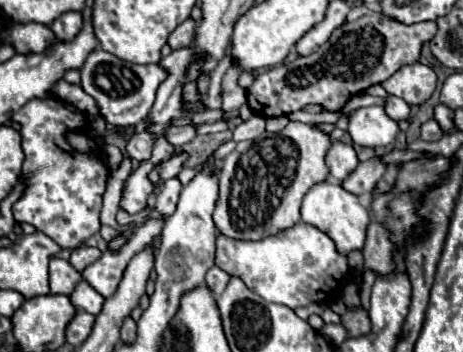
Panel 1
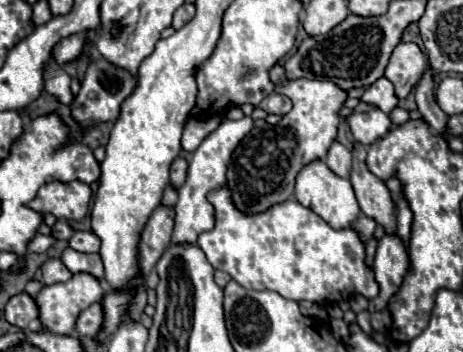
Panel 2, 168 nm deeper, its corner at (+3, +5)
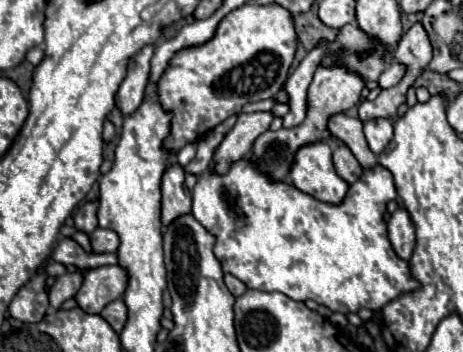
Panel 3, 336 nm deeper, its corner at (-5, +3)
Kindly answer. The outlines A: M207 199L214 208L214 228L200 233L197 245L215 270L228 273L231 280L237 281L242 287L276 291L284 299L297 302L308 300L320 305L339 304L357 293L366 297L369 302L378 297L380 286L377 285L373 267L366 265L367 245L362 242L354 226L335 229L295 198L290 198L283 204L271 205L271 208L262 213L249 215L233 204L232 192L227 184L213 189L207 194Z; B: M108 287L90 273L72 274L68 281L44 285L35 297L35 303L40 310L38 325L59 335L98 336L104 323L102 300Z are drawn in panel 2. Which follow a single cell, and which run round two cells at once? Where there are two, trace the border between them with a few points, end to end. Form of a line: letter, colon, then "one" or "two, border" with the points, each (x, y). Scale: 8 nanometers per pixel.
A: one
B: two, border (100, 302), (97, 301), (90, 304), (77, 317), (74, 328), (75, 332)

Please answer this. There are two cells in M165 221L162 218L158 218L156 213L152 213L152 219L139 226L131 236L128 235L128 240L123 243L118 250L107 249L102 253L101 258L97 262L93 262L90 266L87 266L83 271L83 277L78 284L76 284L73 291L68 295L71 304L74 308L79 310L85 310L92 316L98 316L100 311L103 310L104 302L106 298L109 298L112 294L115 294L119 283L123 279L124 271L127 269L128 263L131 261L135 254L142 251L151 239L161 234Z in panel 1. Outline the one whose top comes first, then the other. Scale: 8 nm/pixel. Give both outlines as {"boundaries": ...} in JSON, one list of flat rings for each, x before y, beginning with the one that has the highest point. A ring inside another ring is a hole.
{"boundaries":[[[153,212,152,219,128,235,128,240,118,250,107,249,97,262,87,266,83,271,85,280,105,299,115,294,128,263,148,246,152,238,161,234,164,224,165,221]],[[84,276,80,282,76,284,68,297,74,308,85,310,85,312,96,317,99,315,100,311,103,310,106,300,100,292,97,292,93,286,90,286]]]}

